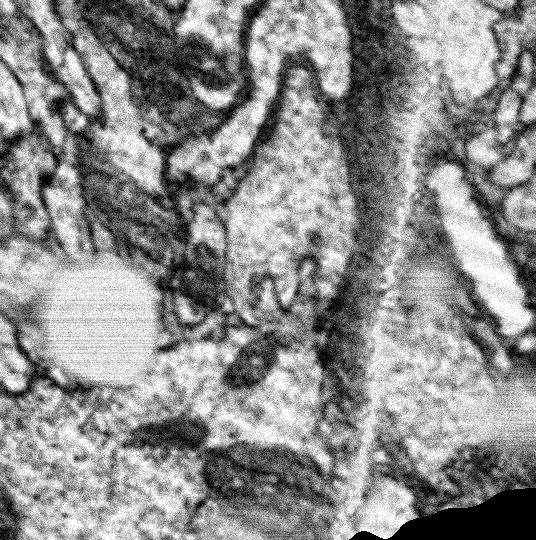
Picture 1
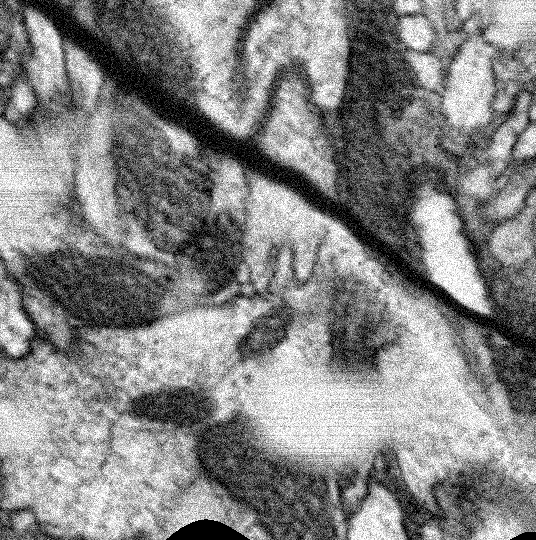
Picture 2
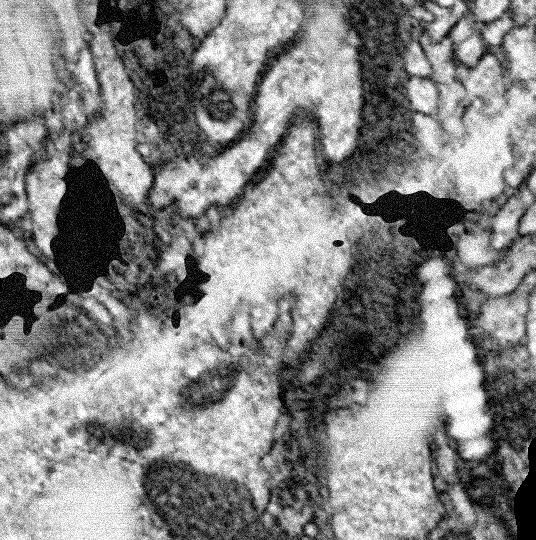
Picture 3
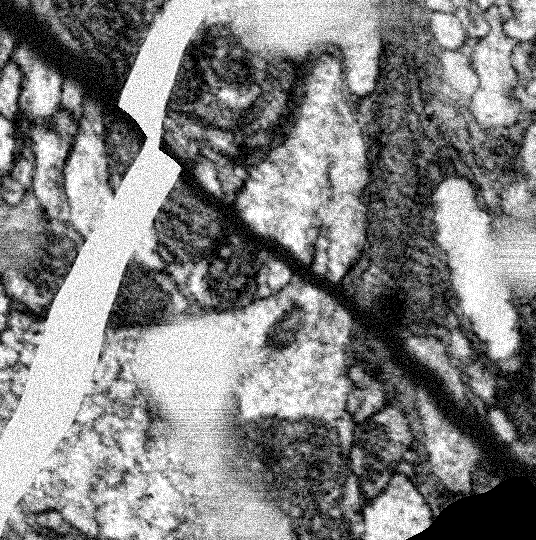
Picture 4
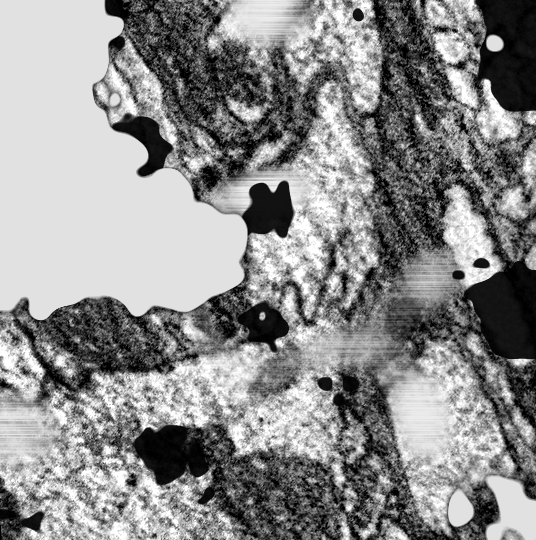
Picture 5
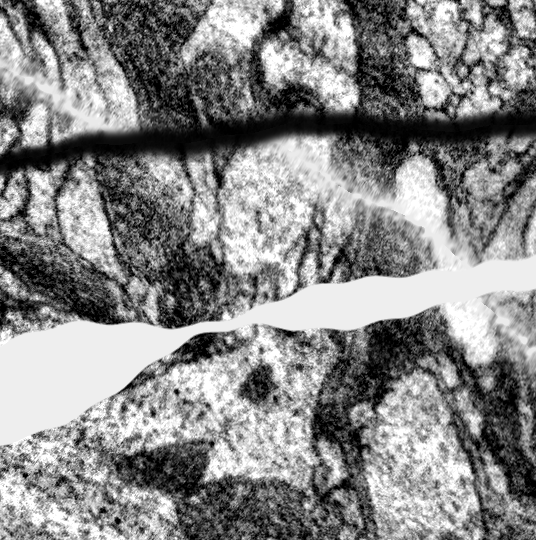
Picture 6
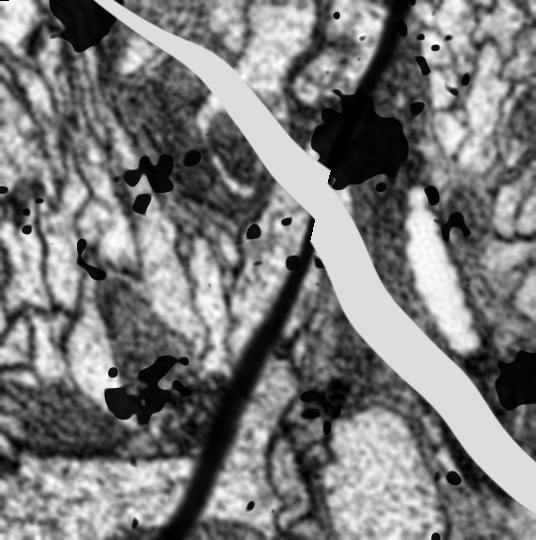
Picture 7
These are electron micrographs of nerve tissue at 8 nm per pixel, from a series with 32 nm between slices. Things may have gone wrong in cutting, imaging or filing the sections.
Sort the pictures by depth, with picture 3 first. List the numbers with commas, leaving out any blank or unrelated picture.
3, 1, 2, 5, 4, 6, 7

